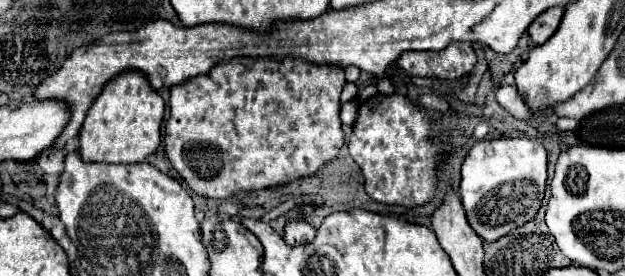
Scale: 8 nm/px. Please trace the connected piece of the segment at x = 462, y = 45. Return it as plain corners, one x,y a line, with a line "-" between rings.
453,42
441,52
403,52
397,64
411,76
455,80
475,68
477,56
471,42

